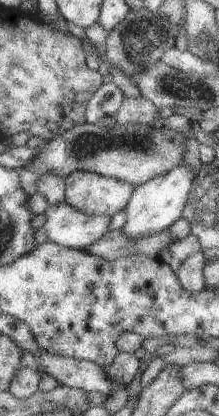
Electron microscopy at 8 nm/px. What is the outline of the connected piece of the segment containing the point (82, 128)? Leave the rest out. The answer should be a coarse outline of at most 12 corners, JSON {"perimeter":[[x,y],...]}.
{"perimeter":[[82,123],[17,171],[30,197],[44,172],[96,173],[133,188],[181,164],[152,123]]}

